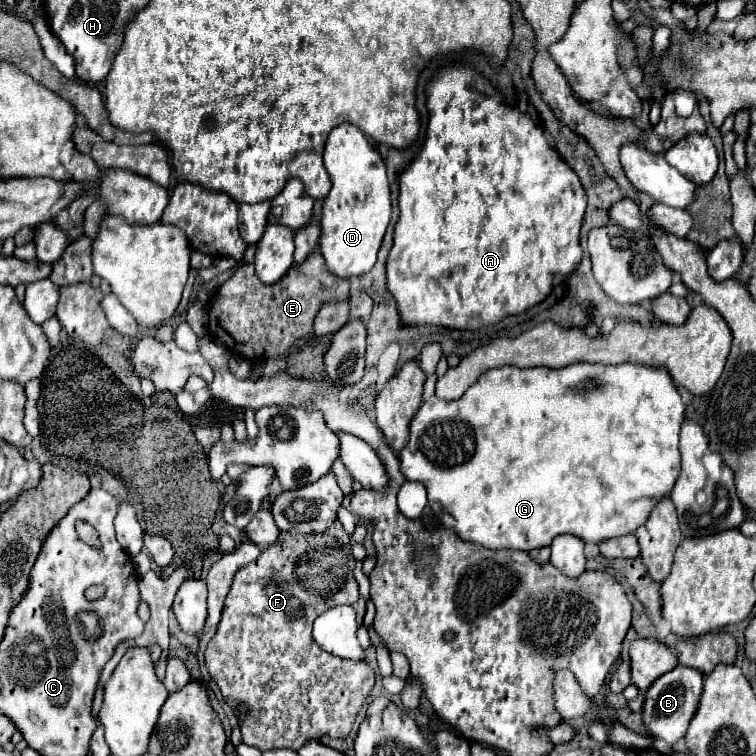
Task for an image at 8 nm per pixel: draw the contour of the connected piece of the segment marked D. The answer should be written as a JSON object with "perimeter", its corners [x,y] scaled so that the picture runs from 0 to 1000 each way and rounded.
{"perimeter":[[[454,163],[438,173],[427,210],[440,247],[427,266],[422,327],[435,358],[454,369],[475,366],[496,351],[507,311],[517,292],[520,269],[512,221],[485,179],[464,163]]]}

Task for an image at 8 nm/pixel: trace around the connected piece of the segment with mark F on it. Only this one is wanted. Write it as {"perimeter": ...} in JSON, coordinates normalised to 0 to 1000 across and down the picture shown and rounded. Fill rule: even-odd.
{"perimeter":[[[403,705],[356,721],[337,742],[316,750],[311,758],[287,837],[271,861],[271,880],[292,909],[295,925],[316,948],[321,983],[337,985],[345,993],[364,988],[396,991],[401,983],[427,972],[459,975],[464,970],[470,948],[496,906],[496,888],[483,874],[454,872],[425,858],[414,845],[414,821],[435,803],[475,795],[475,774],[467,763],[470,745],[462,713]],[[319,933],[327,935],[327,951],[316,946]]]}

